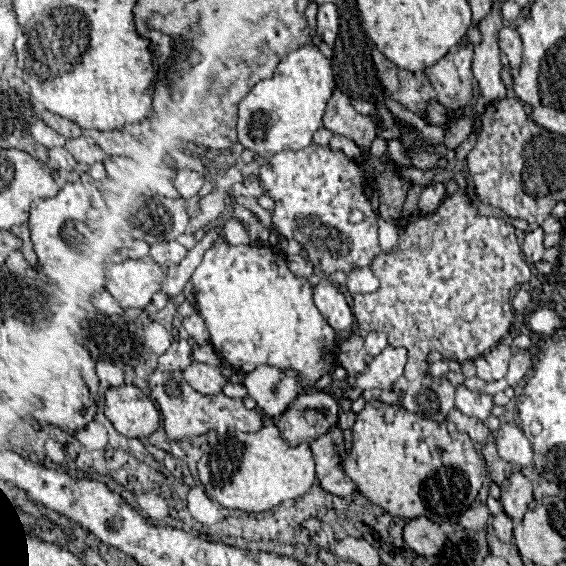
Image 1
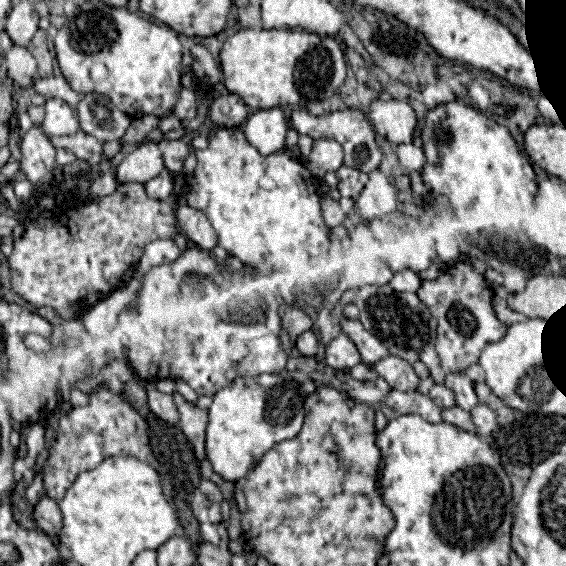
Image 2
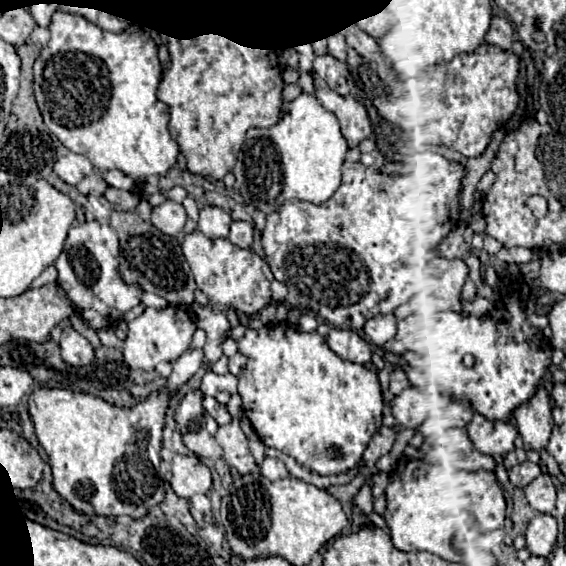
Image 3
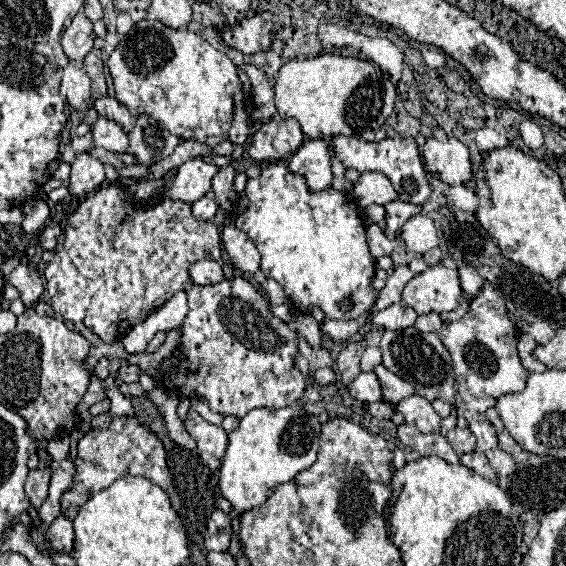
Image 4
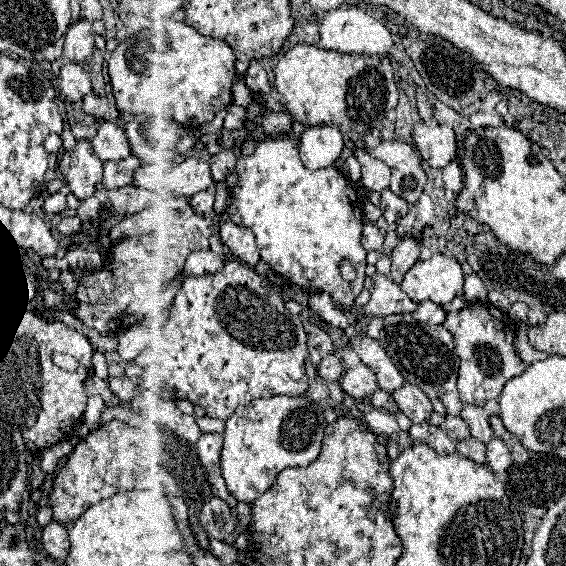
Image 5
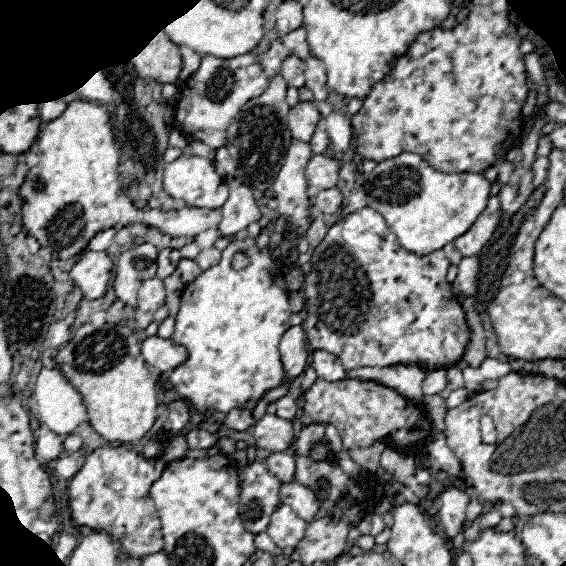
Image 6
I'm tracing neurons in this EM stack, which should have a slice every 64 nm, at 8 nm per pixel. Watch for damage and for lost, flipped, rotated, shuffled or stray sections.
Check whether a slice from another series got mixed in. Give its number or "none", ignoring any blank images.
none

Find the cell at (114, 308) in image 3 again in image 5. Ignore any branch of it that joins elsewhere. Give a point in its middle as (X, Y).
(485, 338)

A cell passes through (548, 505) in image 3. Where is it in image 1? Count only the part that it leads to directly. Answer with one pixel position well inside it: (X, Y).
(511, 443)

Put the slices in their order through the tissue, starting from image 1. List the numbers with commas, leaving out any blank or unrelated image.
1, 4, 2, 5, 6, 3

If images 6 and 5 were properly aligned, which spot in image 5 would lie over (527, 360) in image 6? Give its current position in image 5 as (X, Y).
(82, 434)

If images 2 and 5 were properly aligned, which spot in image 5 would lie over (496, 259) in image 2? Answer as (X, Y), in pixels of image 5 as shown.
(522, 296)

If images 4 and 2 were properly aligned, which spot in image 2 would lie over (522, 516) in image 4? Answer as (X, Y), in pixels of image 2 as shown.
(509, 470)

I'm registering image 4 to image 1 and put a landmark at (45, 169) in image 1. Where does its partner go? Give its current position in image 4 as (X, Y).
(504, 426)

